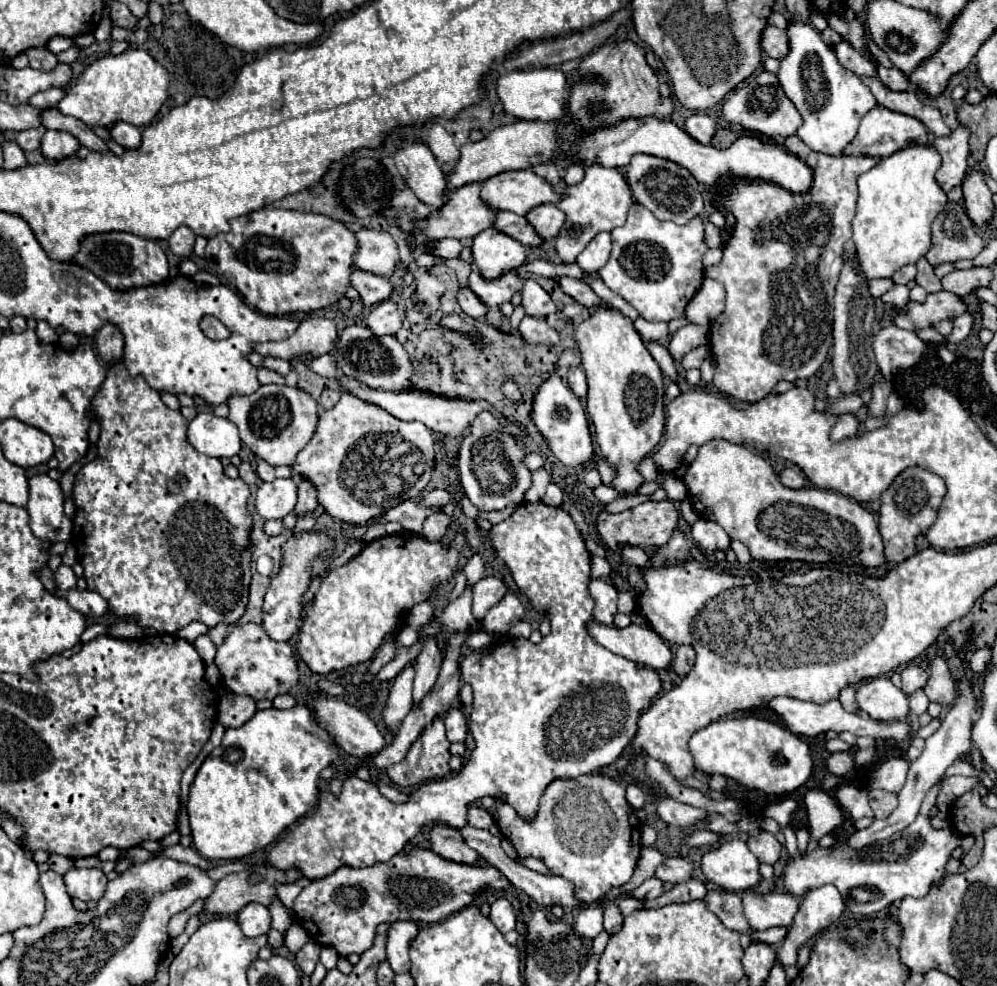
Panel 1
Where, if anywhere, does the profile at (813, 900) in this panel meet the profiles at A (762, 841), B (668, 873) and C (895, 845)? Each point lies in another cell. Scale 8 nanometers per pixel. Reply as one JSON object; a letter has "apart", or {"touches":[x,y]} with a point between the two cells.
{"A":"apart","B":"apart","C":{"touches":[836,887]}}

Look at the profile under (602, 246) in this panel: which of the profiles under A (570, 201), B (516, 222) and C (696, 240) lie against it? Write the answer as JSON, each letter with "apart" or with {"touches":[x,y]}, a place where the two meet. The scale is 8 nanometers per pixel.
{"A":{"touches":[590,241]},"B":"apart","C":{"touches":[610,251]}}

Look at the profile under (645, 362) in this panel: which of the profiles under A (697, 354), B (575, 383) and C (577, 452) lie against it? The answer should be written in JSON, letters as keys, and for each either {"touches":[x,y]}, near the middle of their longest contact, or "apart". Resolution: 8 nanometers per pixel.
{"A":"apart","B":{"touches":[586,381]},"C":{"touches":[590,425]}}

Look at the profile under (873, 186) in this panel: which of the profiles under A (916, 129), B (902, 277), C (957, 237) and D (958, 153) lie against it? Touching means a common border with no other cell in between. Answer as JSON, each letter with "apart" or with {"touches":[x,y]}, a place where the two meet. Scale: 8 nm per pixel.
{"A":{"touches":[904,147]},"B":{"touches":[901,267]},"C":{"touches":[931,227]},"D":{"touches":[938,168]}}

